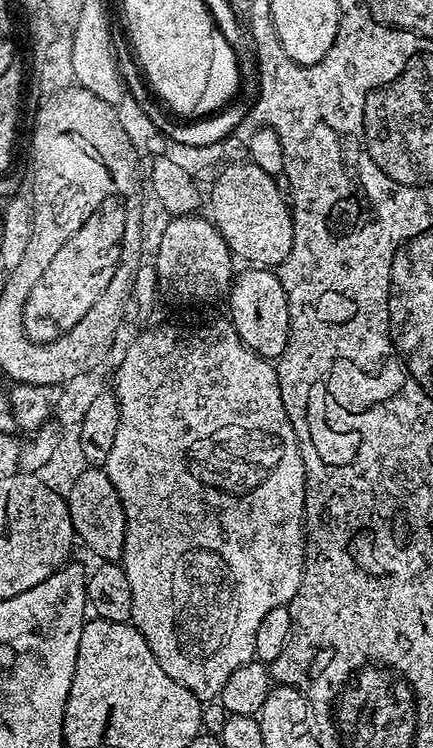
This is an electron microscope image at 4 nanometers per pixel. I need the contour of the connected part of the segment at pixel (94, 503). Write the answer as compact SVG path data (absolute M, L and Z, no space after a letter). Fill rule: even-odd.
M87 466L74 481L74 486L66 494L70 522L77 541L80 540L93 552L100 562L116 562L123 557L126 542L126 514L122 510L122 502L118 498L118 490L114 490L114 482L110 482L107 471L100 466Z

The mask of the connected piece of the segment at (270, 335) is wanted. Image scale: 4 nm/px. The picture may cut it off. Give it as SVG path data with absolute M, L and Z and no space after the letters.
M248 266L243 270L245 272L237 271L233 275L231 287L226 292L227 319L234 326L238 338L242 338L242 342L248 349L258 354L263 360L275 362L286 350L286 342L292 332L286 290L282 290L279 275L271 268Z

